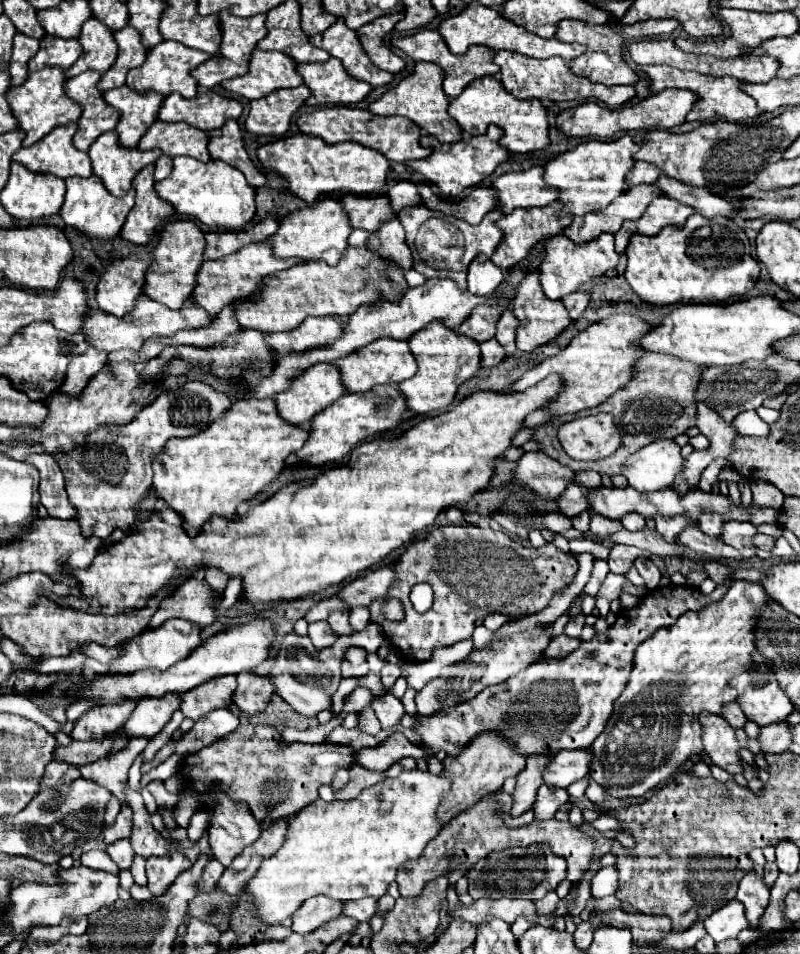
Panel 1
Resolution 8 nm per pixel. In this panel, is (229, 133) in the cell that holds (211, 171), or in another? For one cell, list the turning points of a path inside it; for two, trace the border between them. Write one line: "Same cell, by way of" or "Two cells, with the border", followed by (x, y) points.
Two cells, with the border (212, 158), (236, 167), (245, 175), (247, 181), (257, 188)

